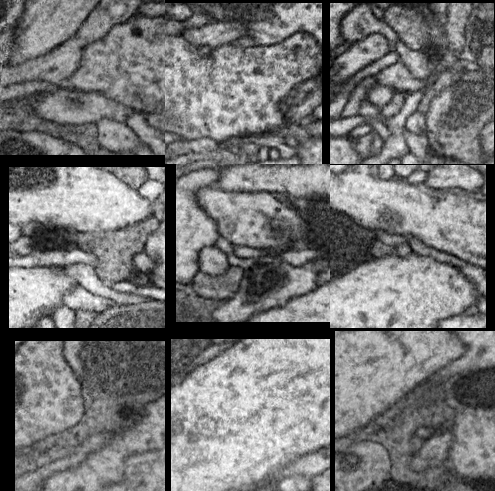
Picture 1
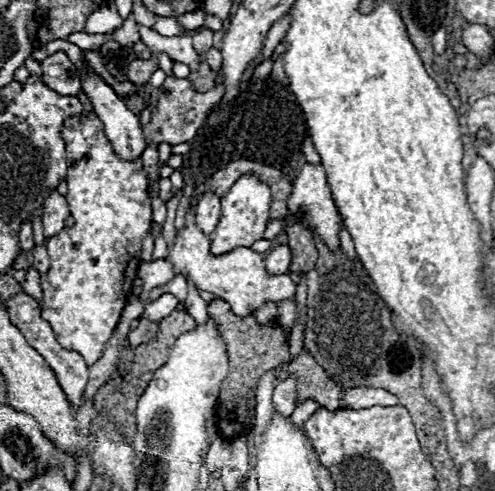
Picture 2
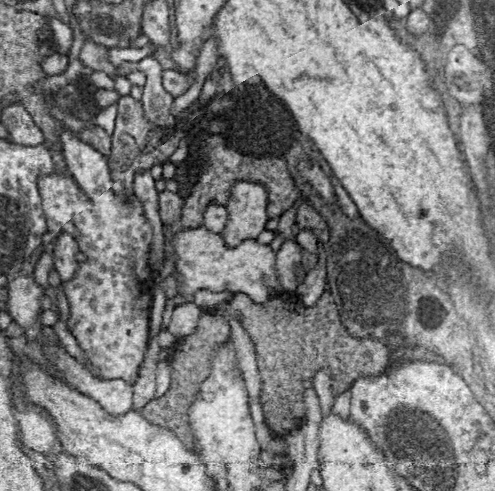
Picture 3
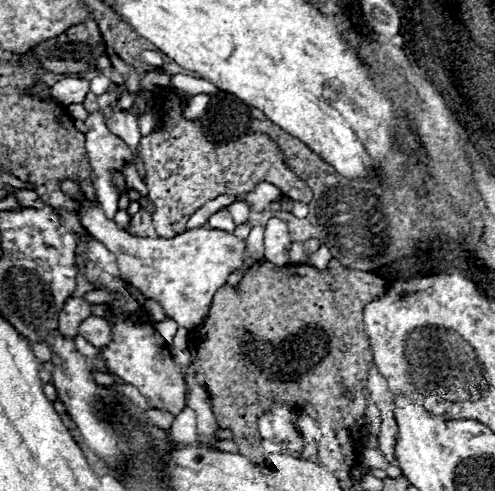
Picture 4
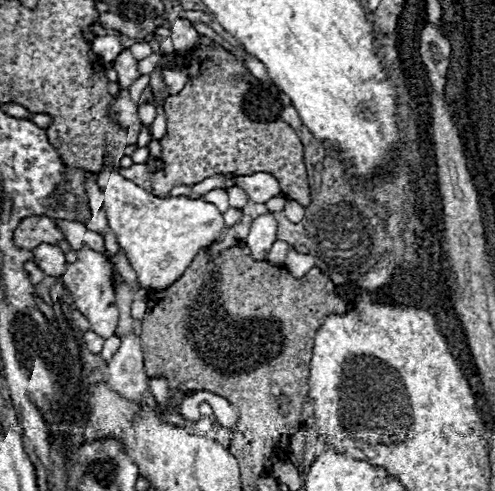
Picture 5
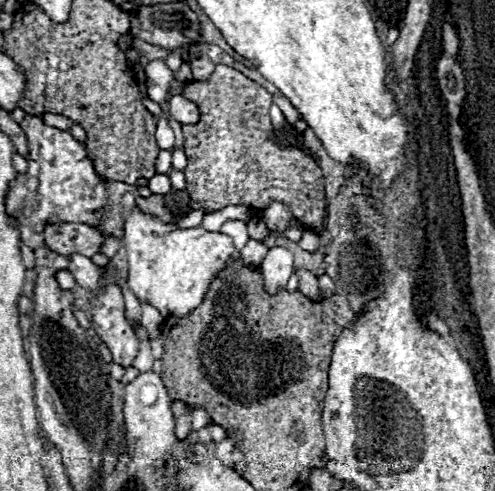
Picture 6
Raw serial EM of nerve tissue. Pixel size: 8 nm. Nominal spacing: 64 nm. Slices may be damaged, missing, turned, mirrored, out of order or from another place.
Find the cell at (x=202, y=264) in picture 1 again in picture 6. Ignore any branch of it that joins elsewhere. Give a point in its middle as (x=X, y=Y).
(x=277, y=268)

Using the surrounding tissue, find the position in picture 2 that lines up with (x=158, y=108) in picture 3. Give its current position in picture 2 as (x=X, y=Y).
(x=202, y=88)

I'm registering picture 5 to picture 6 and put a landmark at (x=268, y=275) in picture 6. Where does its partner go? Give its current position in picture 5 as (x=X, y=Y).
(x=250, y=245)

